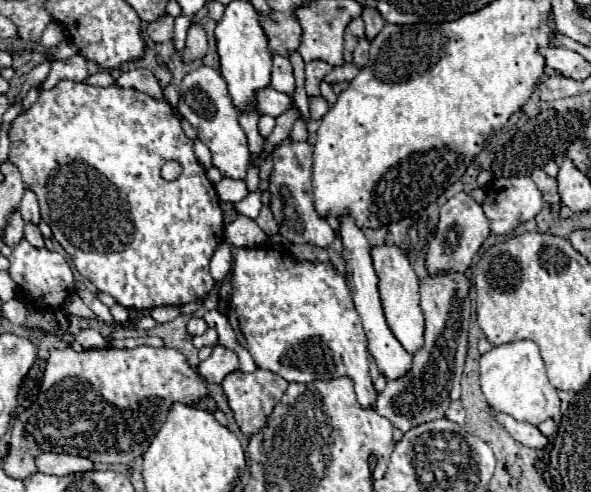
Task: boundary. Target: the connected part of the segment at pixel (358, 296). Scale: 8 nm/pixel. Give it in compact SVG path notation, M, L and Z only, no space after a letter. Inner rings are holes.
M349 213L341 215L341 229L339 229L339 237L343 239L343 257L345 257L345 277L347 277L347 287L351 289L355 307L361 315L363 321L363 329L367 335L367 343L369 343L369 353L371 357L377 361L379 371L387 377L387 379L395 379L395 377L403 377L403 373L407 373L407 369L411 367L411 355L403 349L403 345L399 345L399 341L395 339L395 335L391 333L383 309L381 309L381 301L379 301L379 291L377 291L377 275L371 263L371 245L365 239L363 231L355 225L353 217Z

